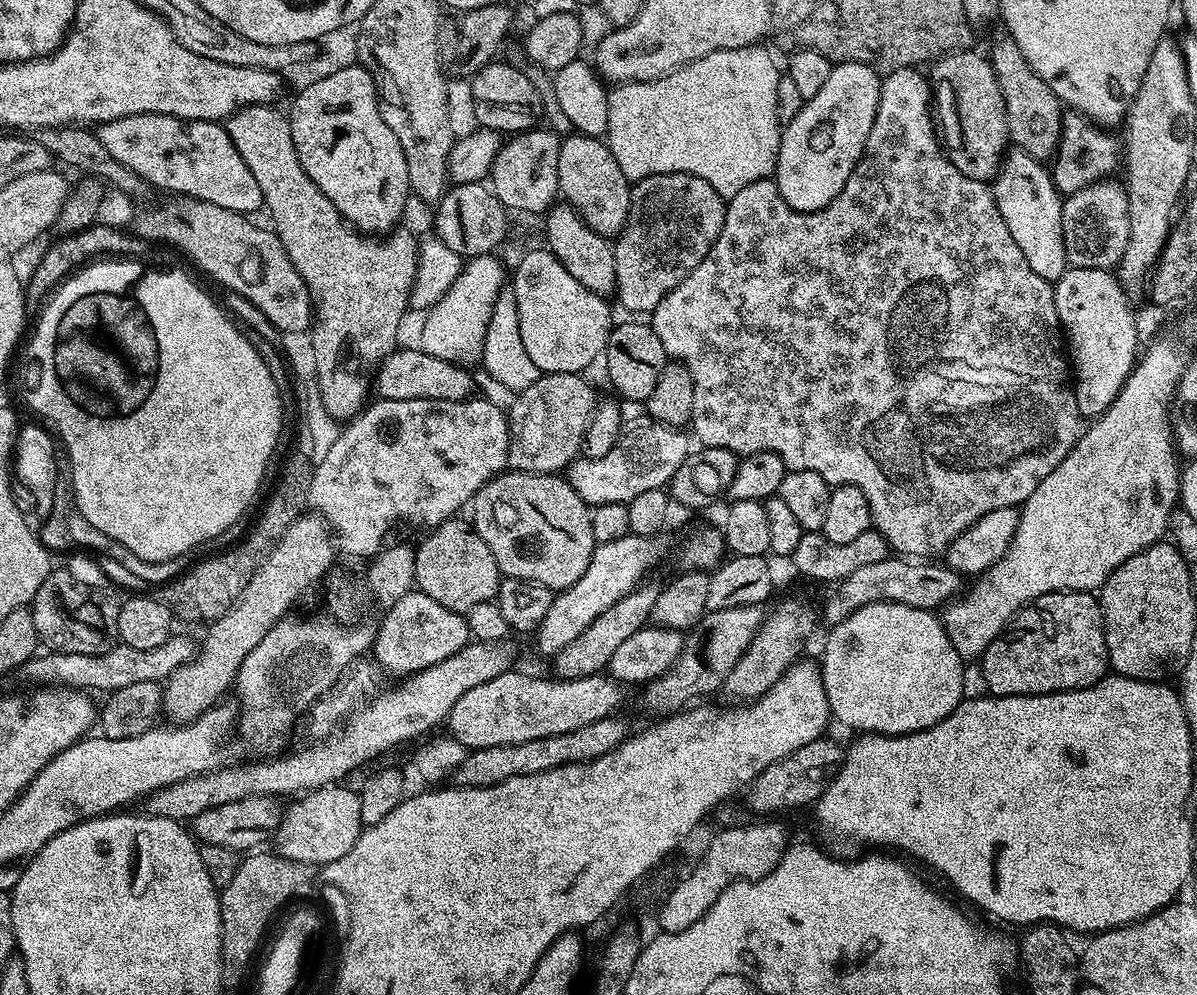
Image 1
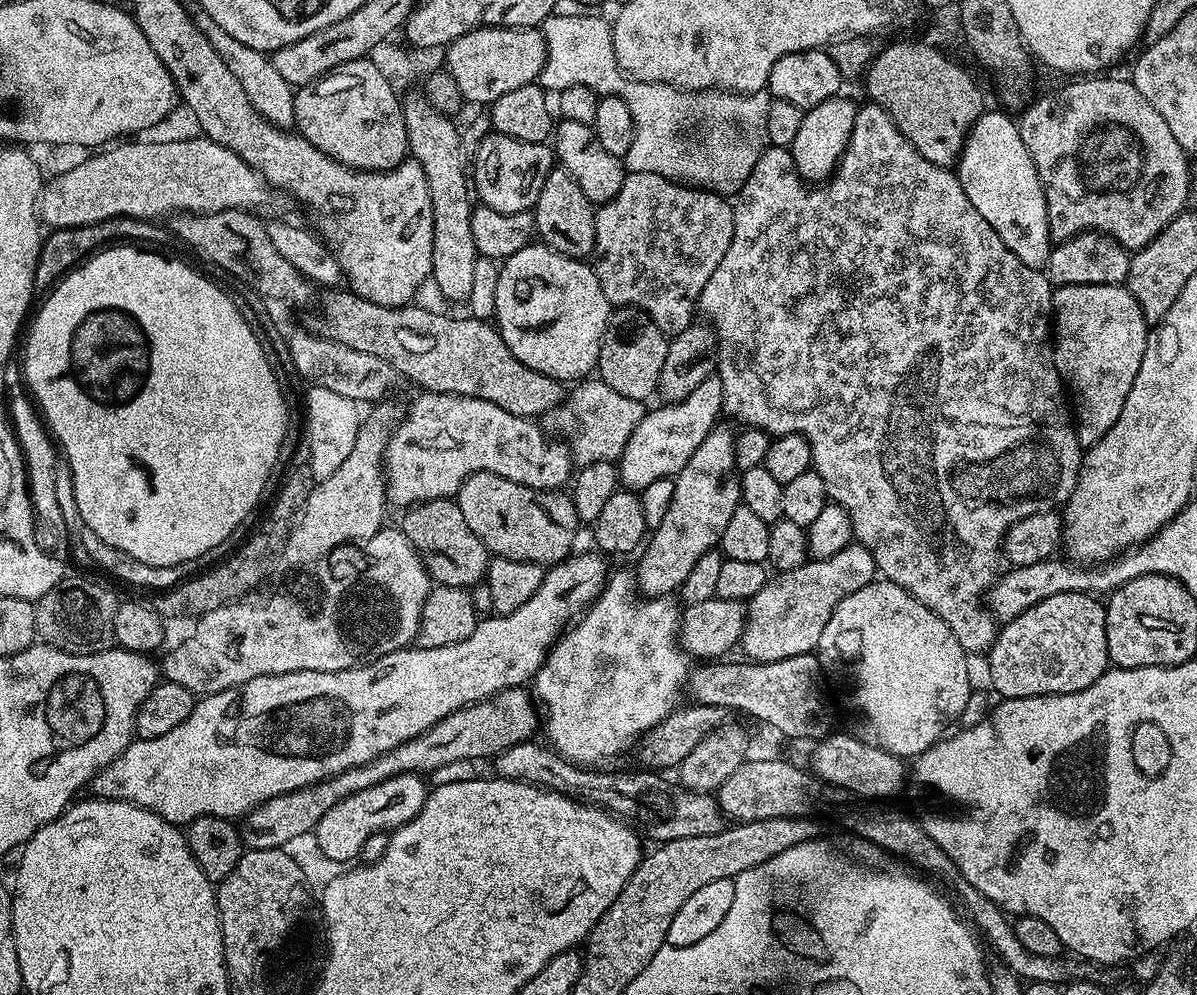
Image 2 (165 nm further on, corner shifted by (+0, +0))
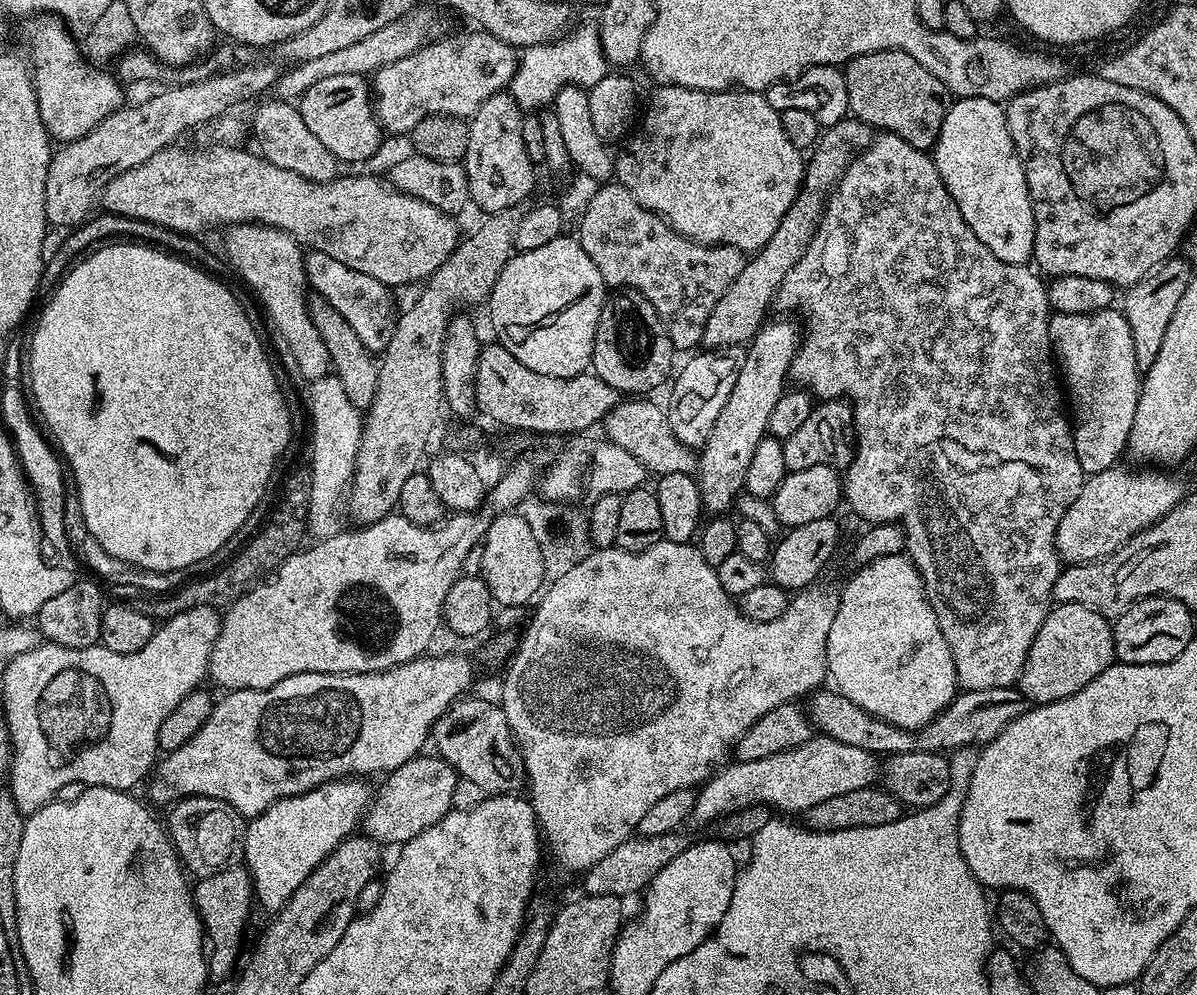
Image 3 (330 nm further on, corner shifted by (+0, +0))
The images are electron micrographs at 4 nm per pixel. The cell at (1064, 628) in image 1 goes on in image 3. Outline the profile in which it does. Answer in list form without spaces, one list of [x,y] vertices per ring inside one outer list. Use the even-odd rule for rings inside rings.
[[[1056,604],[1034,638],[1018,681],[1019,691],[1029,701],[1049,704],[1066,698],[1094,682],[1114,662],[1116,647],[1109,617],[1081,604]]]

